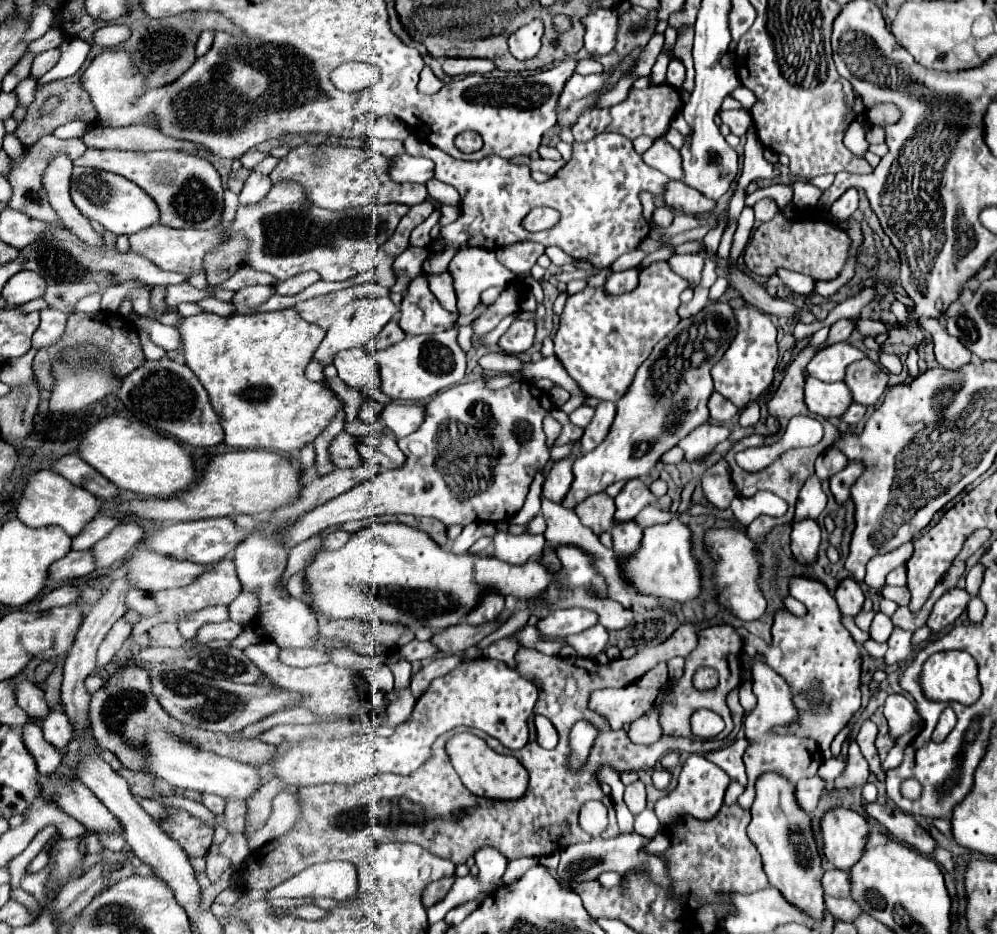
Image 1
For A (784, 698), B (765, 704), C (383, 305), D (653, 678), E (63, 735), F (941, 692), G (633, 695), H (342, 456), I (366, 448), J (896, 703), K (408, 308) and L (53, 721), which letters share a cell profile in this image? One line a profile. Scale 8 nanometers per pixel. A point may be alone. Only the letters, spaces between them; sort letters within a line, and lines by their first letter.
A B
C
D
E L
F
G
H
I
J
K

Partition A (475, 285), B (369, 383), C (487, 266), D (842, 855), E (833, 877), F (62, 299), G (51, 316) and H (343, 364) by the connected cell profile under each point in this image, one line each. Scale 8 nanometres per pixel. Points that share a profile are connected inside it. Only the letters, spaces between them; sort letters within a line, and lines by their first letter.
A C
B H
D
E
F
G

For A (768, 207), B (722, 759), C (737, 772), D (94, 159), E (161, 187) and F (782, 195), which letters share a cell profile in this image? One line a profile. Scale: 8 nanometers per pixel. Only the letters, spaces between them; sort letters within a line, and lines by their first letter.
A
B C
D E
F

